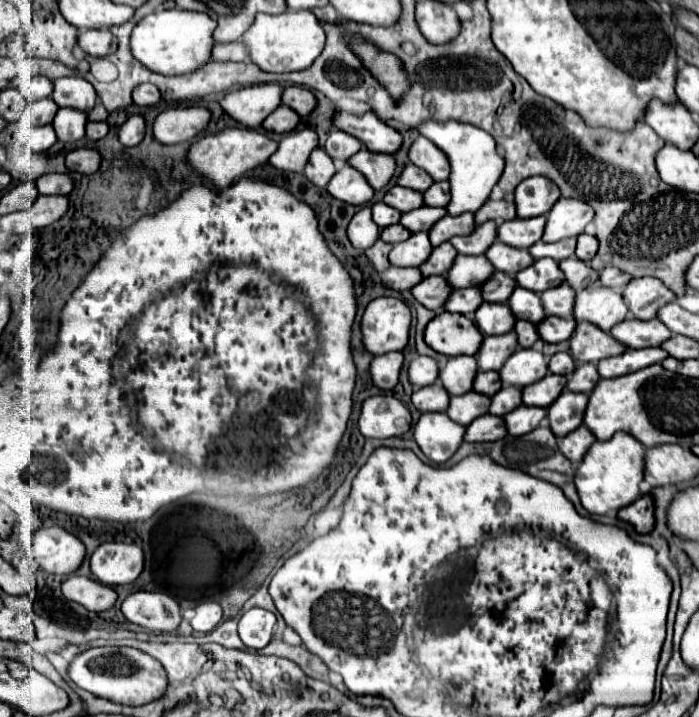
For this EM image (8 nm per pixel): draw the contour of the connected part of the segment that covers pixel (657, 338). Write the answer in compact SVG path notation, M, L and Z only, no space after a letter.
M627 318L619 324L615 324L609 332L617 342L625 344L627 348L649 348L649 346L661 346L667 338L671 338L671 330L663 326L659 320L635 320Z

